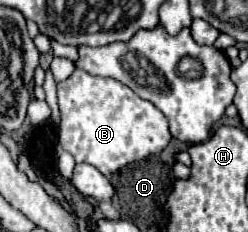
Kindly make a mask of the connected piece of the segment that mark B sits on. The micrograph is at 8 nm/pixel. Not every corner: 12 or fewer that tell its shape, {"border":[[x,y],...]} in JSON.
{"border":[[115,78],[57,84],[59,144],[103,174],[171,142]]}

